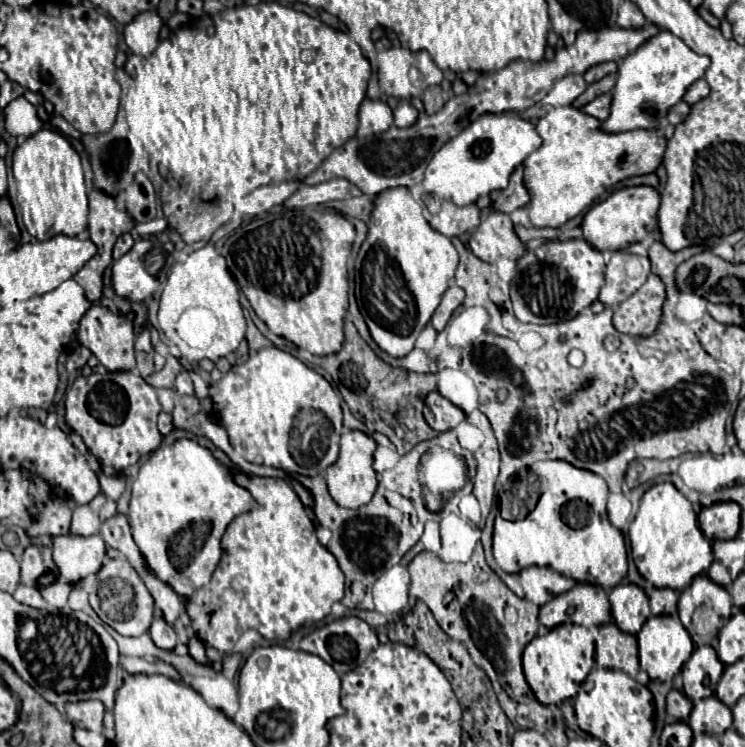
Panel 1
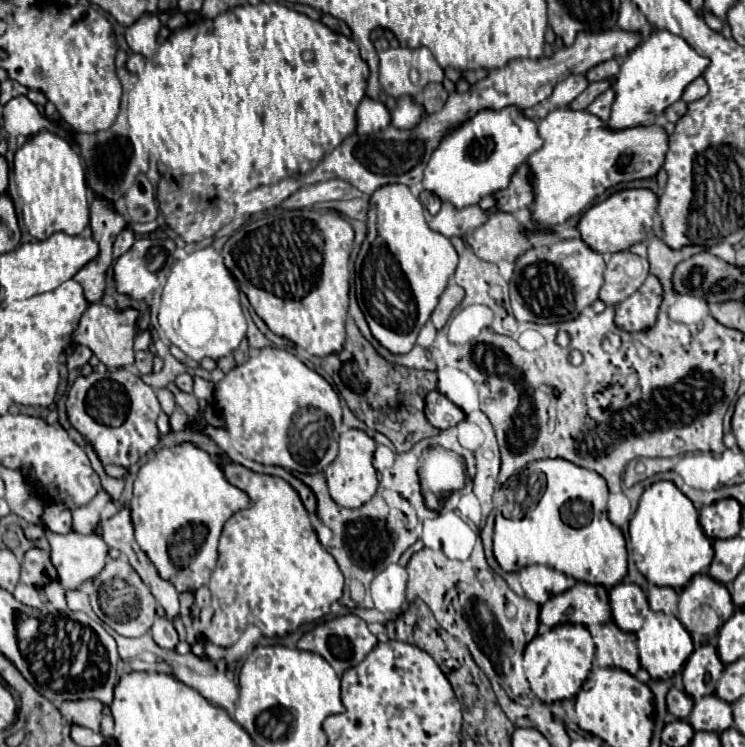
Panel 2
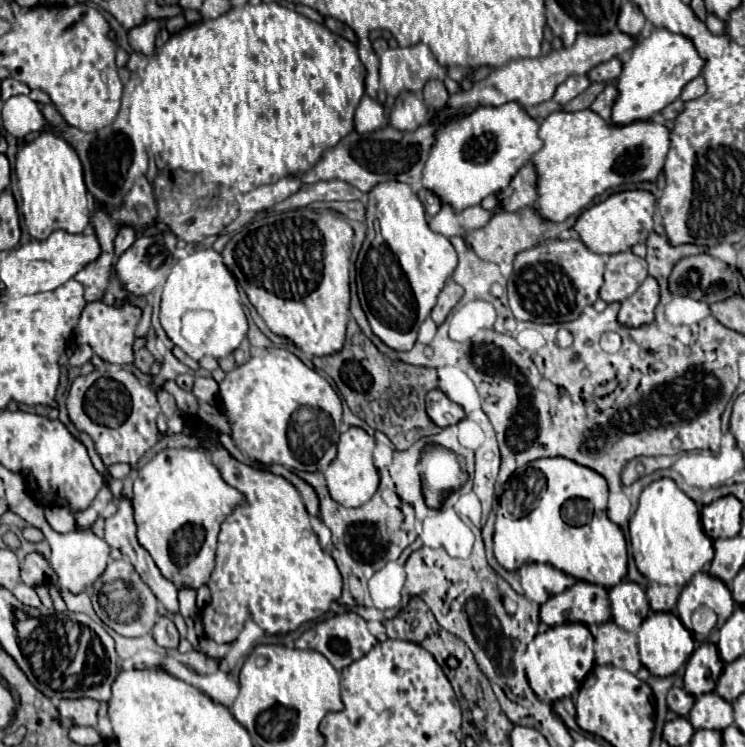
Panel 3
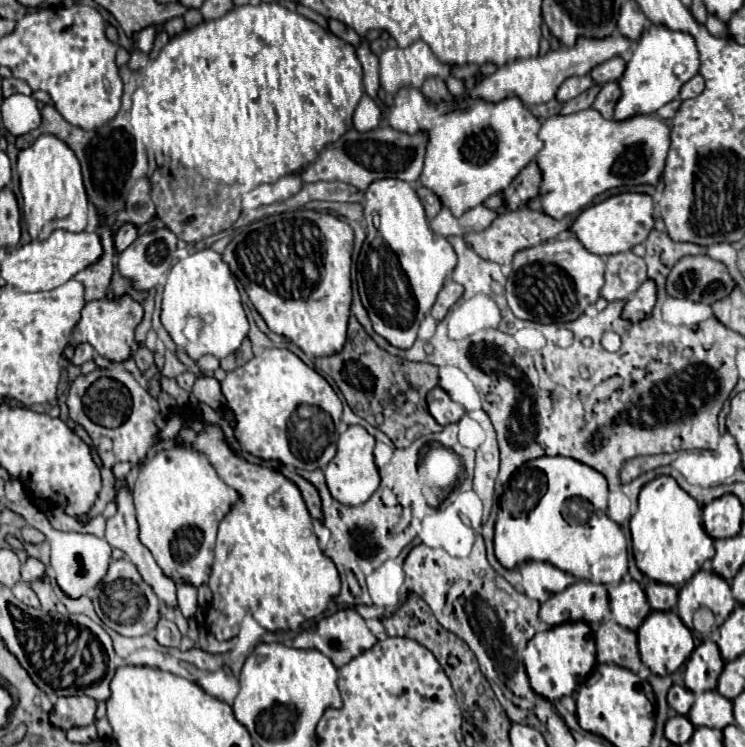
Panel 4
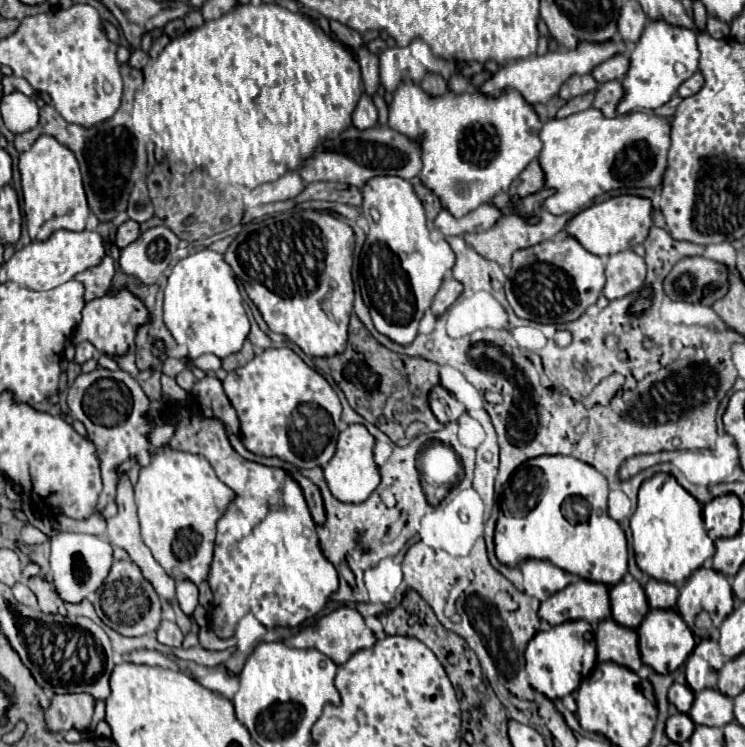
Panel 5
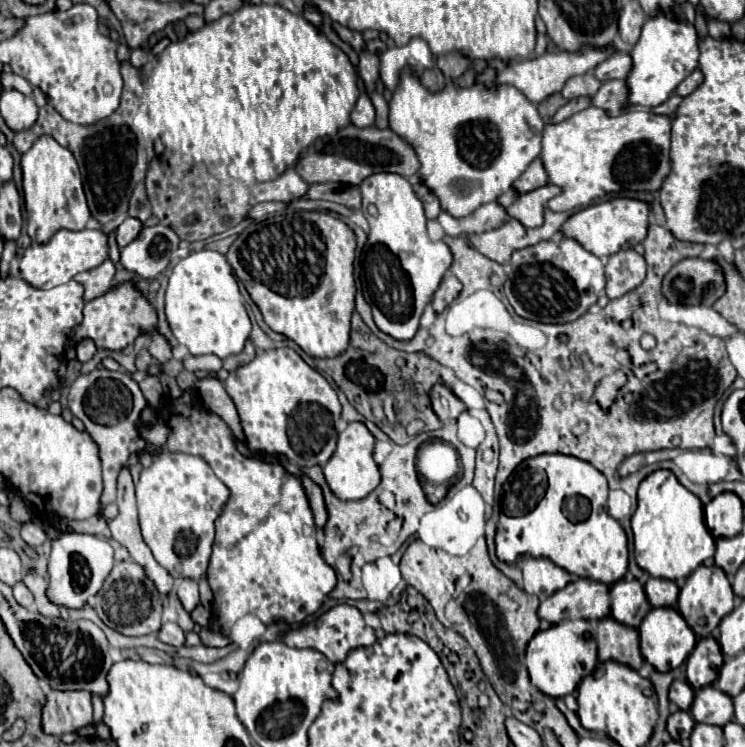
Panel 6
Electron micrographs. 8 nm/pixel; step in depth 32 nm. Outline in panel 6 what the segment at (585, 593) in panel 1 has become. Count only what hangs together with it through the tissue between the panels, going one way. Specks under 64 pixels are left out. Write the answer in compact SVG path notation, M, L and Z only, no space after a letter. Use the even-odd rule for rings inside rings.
M578 578L566 588L548 596L540 608L538 616L550 624L558 624L570 618L598 620L610 616L608 612L608 586L604 582L594 582Z

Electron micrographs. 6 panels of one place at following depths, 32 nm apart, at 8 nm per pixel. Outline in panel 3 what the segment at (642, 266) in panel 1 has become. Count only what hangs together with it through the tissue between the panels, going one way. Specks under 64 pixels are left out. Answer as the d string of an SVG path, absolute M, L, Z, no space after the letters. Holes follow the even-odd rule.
M628 252L612 254L606 262L604 272L604 286L600 290L600 298L610 302L622 302L628 296L632 296L638 286L646 280L648 268L646 260Z

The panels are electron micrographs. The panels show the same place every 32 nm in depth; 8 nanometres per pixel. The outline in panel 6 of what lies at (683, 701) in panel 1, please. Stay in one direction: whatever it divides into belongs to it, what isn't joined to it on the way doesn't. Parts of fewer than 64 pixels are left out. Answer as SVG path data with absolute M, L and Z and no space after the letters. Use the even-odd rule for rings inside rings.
M674 680L670 686L670 700L680 708L680 710L688 710L692 706L692 696L694 696L694 688L688 682L682 680Z

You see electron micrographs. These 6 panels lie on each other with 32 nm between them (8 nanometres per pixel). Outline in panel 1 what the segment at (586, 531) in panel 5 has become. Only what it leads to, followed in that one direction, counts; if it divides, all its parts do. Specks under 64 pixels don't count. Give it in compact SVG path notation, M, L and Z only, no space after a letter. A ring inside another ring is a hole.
M544 460L518 472L510 482L510 494L498 494L496 486L496 524L494 524L494 558L504 572L520 572L528 566L550 566L552 570L574 578L576 582L600 584L614 588L626 578L628 560L624 536L614 528L606 514L608 486L594 472L576 468L564 460Z

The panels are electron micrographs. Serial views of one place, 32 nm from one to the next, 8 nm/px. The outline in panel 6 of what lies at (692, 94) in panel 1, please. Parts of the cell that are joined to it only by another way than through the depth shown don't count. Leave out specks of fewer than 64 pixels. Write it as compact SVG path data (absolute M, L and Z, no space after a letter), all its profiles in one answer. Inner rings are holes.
M696 68L686 80L680 82L680 86L676 88L676 94L680 94L680 96L688 96L690 92L694 92L694 90L702 84L702 80L704 80L704 76L702 76L700 68Z

